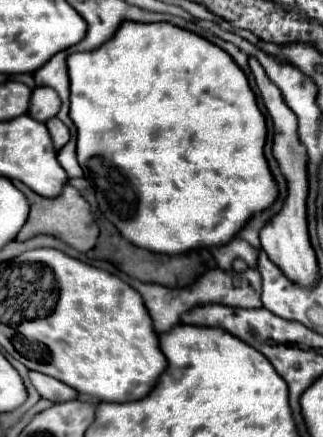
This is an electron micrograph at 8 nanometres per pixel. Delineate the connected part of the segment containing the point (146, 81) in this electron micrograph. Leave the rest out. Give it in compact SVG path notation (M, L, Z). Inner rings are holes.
M125 20L119 26L119 32L107 44L101 48L89 50L89 52L73 52L67 56L67 74L69 74L69 90L71 90L71 108L69 108L69 118L77 126L77 160L79 166L85 172L85 178L97 192L99 208L105 214L107 220L111 220L119 232L131 240L139 248L147 248L151 252L159 254L179 254L179 252L189 252L195 248L211 248L211 246L221 246L227 244L243 224L259 210L265 210L271 206L277 198L277 184L269 172L267 160L263 156L263 146L265 146L265 118L261 110L257 108L255 94L249 88L247 76L243 70L233 62L233 58L223 52L219 46L211 44L209 40L183 30L175 24L169 22L153 22L153 24L143 24L143 22L131 22Z

